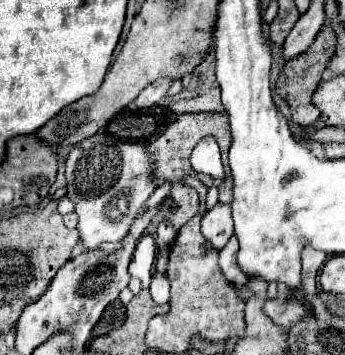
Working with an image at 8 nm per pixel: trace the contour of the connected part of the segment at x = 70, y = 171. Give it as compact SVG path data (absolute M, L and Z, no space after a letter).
M96 134L92 138L82 140L70 150L66 158L66 188L68 188L66 196L76 204L76 214L78 214L76 230L86 250L96 250L102 242L118 242L128 234L134 214L154 192L152 180L148 178L150 172L152 172L152 164L148 162L144 142L120 142L110 134Z

